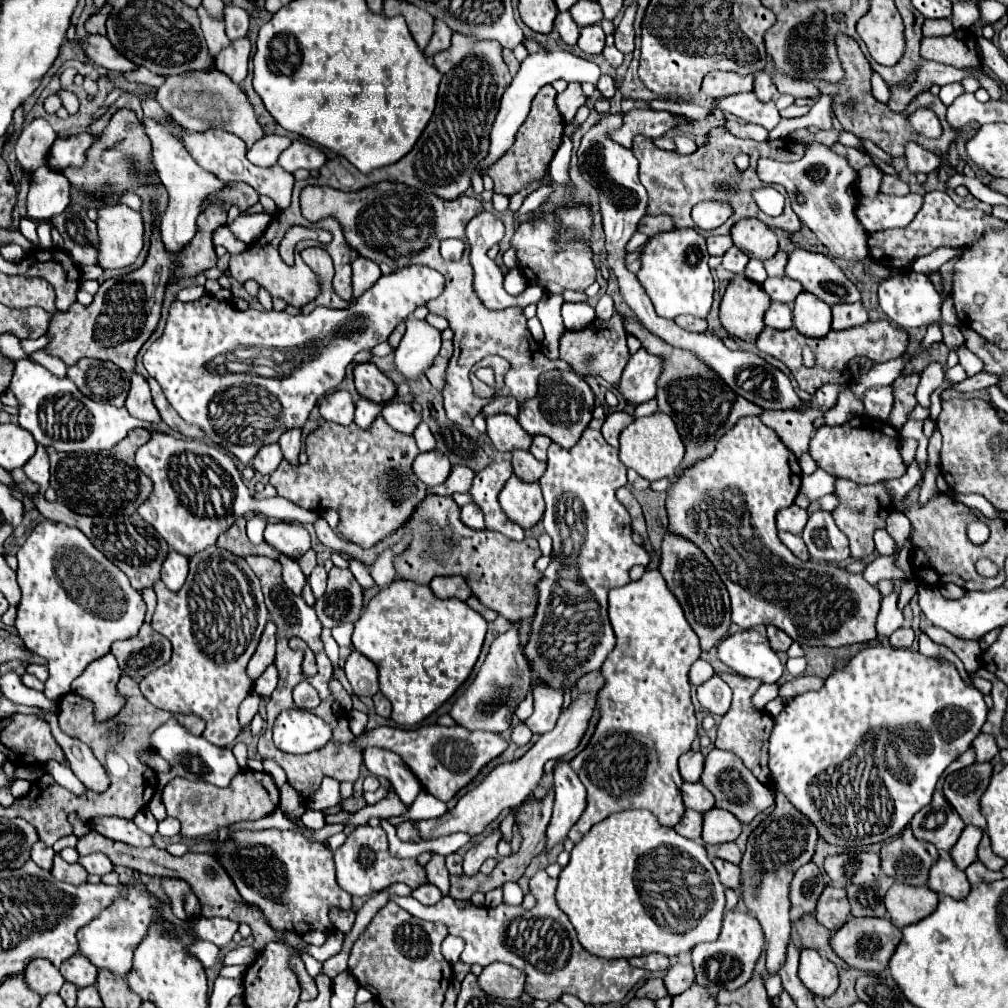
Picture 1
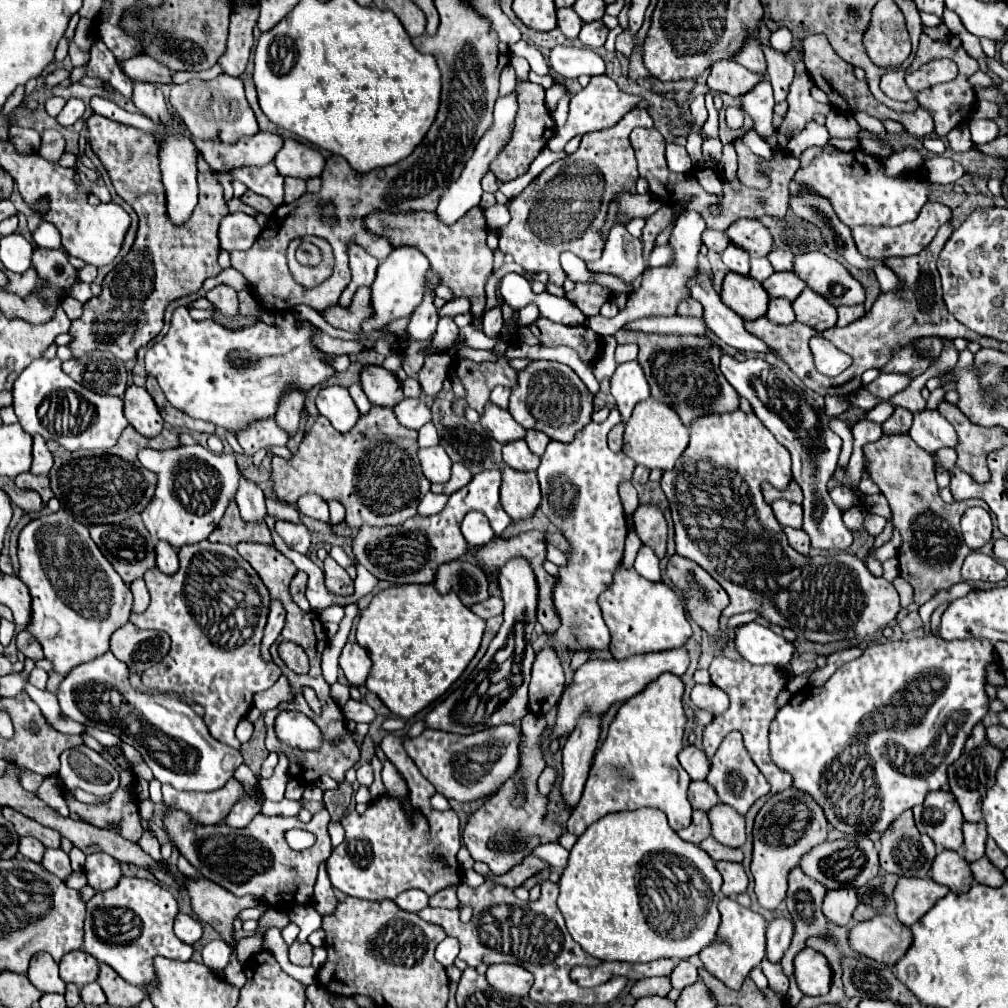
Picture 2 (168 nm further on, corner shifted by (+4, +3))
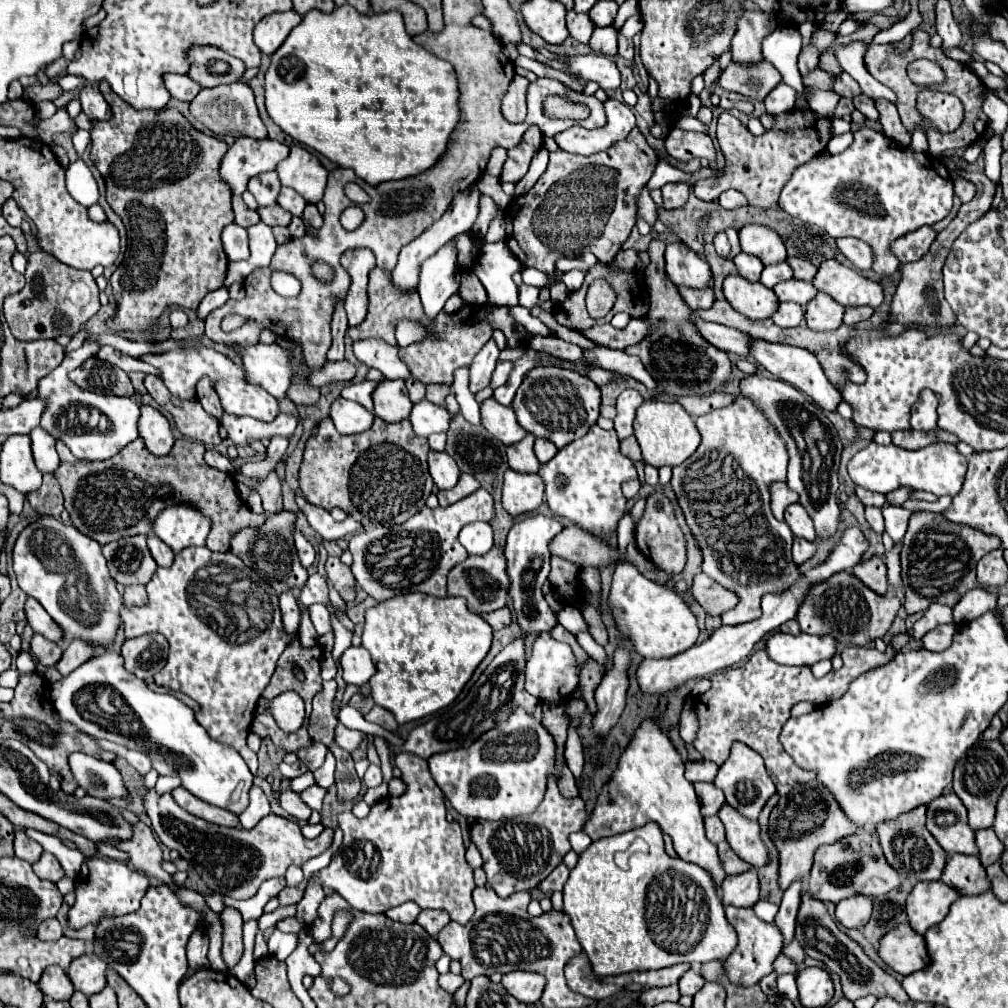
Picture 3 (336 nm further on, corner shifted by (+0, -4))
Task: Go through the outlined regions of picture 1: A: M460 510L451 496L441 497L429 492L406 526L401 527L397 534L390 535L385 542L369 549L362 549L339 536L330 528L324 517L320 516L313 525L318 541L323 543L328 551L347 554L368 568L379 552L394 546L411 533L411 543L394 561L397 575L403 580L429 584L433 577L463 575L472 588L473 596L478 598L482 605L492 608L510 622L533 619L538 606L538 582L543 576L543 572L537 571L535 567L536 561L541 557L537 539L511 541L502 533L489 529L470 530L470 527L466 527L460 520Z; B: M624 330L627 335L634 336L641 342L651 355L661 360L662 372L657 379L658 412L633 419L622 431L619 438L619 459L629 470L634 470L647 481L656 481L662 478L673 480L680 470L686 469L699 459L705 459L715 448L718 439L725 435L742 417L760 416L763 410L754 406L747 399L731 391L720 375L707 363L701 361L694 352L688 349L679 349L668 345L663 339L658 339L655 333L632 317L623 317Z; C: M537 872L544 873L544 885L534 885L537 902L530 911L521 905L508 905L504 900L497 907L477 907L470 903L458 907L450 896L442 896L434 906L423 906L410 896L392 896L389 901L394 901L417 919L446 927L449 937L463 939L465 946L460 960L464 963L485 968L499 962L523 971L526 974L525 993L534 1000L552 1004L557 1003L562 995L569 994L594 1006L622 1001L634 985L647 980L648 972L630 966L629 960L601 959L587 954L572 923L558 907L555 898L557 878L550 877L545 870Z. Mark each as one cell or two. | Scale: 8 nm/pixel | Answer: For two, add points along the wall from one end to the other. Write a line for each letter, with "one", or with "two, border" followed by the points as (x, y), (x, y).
A: one
B: two, border (658, 411), (665, 412), (672, 419), (685, 446), (680, 464), (681, 469)
C: one

